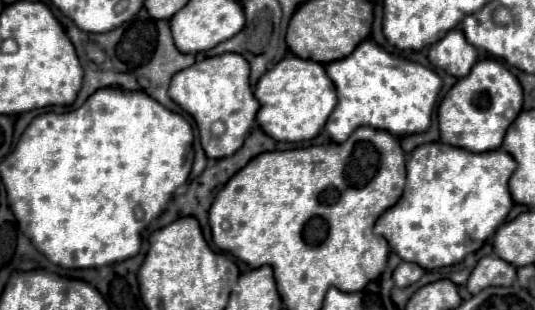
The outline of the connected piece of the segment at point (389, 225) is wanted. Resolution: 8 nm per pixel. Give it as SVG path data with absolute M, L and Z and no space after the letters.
M441 142L417 146L409 156L403 198L377 220L375 234L383 236L401 260L419 264L423 270L459 264L467 254L477 252L483 242L497 230L497 226L507 218L513 206L507 182L509 176L515 172L517 164L511 154L505 154L501 150L473 154L469 150Z

